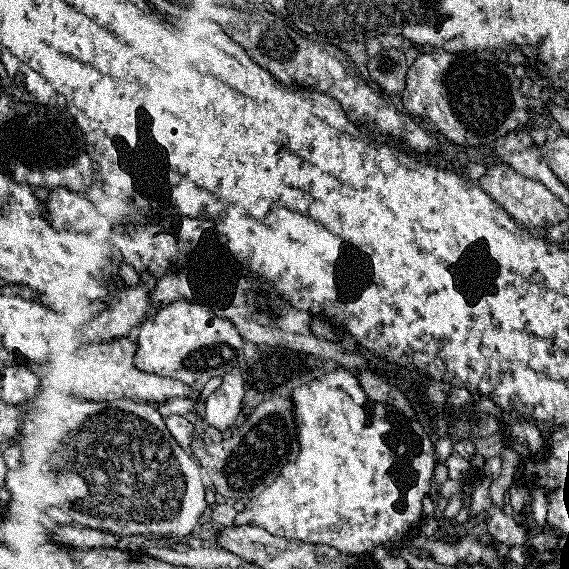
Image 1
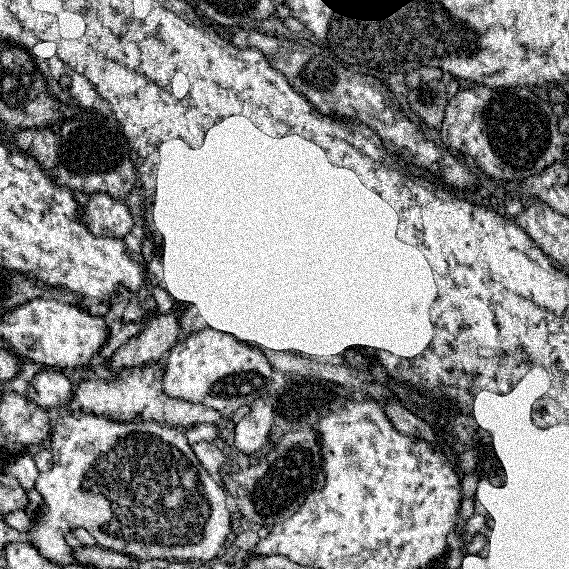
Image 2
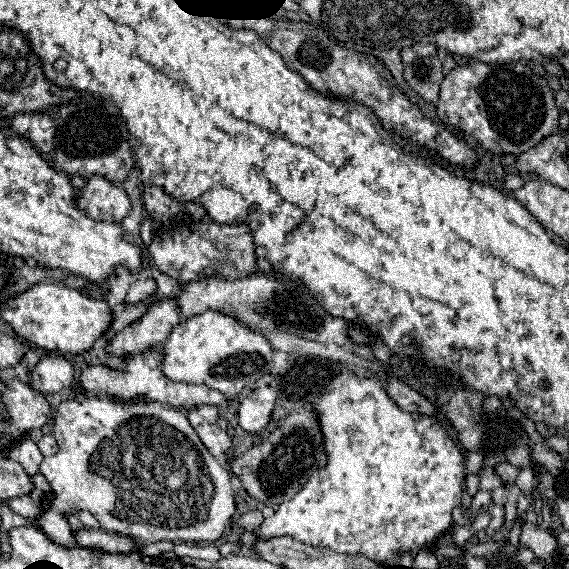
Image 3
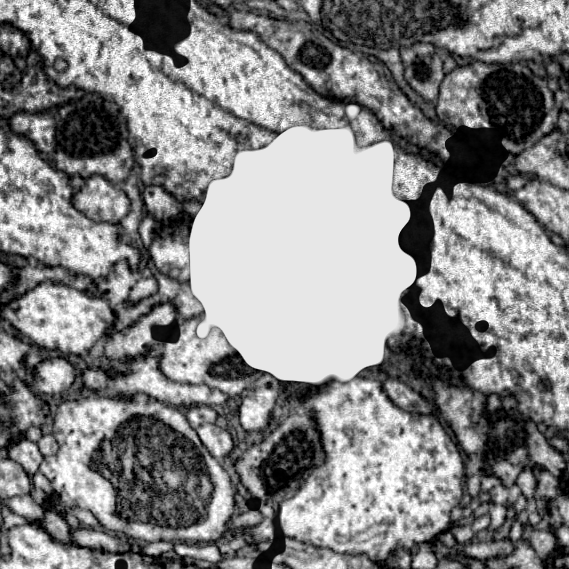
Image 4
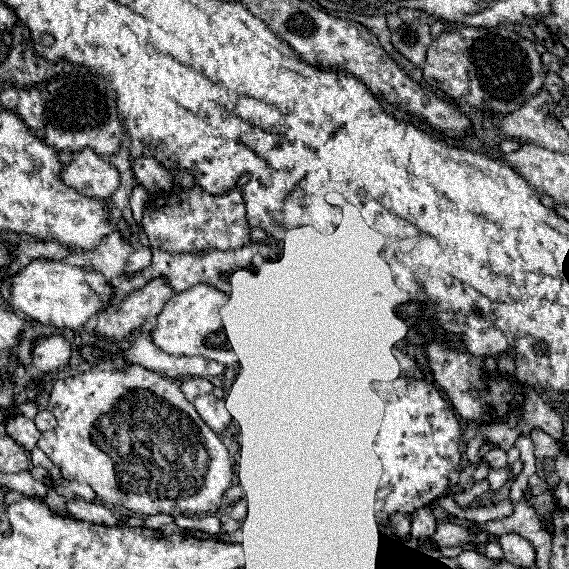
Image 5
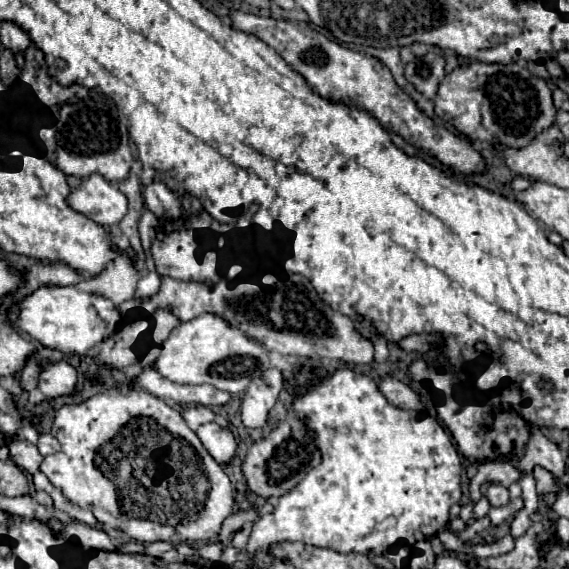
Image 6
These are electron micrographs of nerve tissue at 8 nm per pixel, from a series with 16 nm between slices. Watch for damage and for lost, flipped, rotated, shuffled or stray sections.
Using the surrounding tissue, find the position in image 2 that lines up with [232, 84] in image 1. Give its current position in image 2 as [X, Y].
[271, 112]

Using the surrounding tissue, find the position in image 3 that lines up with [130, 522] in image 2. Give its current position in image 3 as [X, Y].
[135, 505]

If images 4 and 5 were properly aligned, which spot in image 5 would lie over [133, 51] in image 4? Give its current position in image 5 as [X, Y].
[120, 25]

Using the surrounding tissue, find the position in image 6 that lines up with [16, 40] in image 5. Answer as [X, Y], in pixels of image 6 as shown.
[29, 64]

